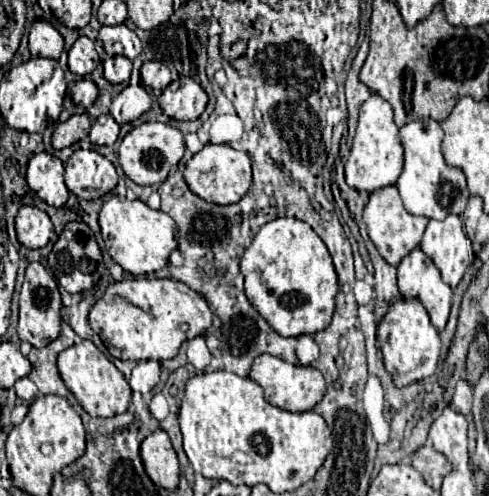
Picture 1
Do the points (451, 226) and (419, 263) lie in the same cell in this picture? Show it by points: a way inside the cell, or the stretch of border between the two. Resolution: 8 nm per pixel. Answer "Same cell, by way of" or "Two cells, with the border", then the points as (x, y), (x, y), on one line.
Two cells, with the border (419, 248), (440, 270), (442, 281), (447, 283), (453, 290)

